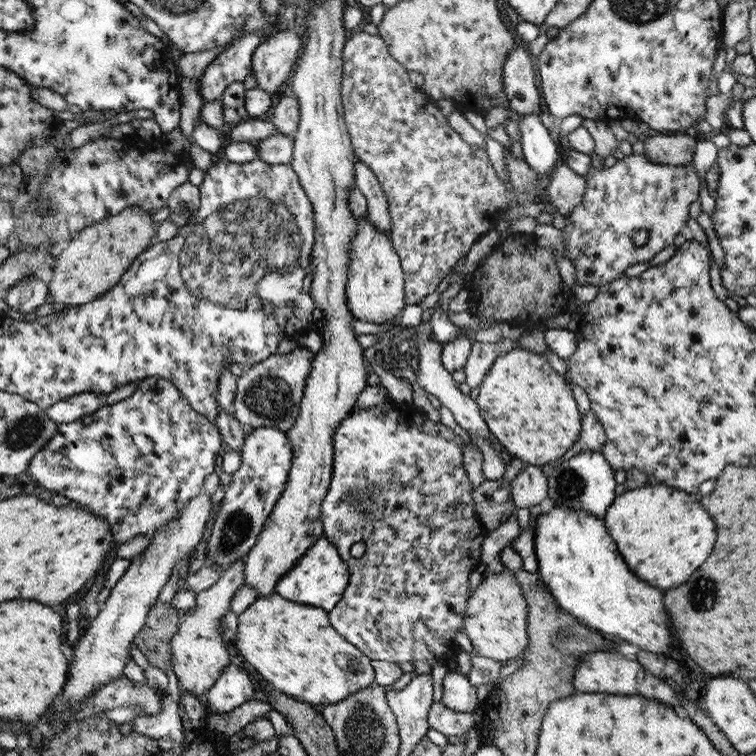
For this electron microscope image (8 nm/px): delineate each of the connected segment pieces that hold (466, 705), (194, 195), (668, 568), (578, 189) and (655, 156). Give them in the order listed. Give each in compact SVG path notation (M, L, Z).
M448 670L444 676L442 689L443 704L456 712L470 713L477 707L477 688L470 683L468 677L455 670Z
M190 181L174 189L168 200L169 220L179 228L191 222L200 209L199 186Z
M663 484L628 487L623 494L614 498L614 502L606 511L603 520L608 534L616 542L616 546L630 570L642 580L658 586L660 590L668 590L672 586L684 584L686 578L710 556L710 552L714 548L714 540L716 540L714 520L696 502L694 495Z
M567 164L554 168L543 185L543 193L565 217L574 206L580 204L586 193L586 177L576 174Z
M654 135L644 140L644 155L654 164L686 165L692 162L697 139L686 135Z

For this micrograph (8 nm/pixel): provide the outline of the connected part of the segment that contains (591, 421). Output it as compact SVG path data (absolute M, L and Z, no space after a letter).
M590 408L590 412L586 416L581 416L581 430L578 440L566 450L563 459L570 460L573 456L580 454L580 452L586 452L586 450L601 452L606 439L604 426L596 418L594 410Z

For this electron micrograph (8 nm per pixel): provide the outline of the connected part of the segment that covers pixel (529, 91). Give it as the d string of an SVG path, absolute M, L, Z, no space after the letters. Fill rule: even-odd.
M516 41L504 63L502 73L508 106L520 115L539 112L540 97L534 82L534 66L524 41Z

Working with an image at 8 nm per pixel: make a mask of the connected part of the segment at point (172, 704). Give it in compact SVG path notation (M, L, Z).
M173 668L167 670L168 685L162 698L162 712L155 716L137 716L130 724L133 733L149 736L150 738L170 738L176 744L180 755L186 751L183 722L178 713L180 688L178 678Z

